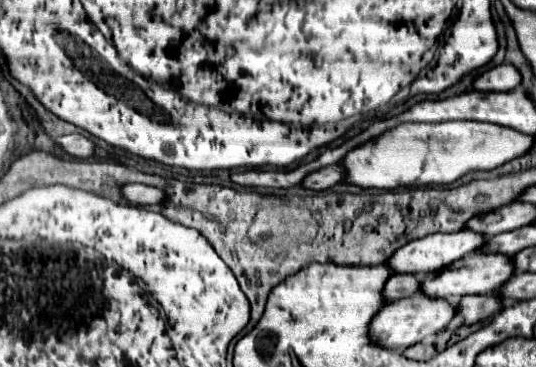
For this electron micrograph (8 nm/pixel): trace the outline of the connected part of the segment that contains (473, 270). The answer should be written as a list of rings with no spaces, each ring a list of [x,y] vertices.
[[[470,252],[458,262],[452,262],[450,266],[430,272],[422,278],[420,290],[430,298],[460,298],[466,294],[492,294],[496,292],[510,276],[514,274],[514,266],[510,266],[510,258],[502,254],[478,254]]]

